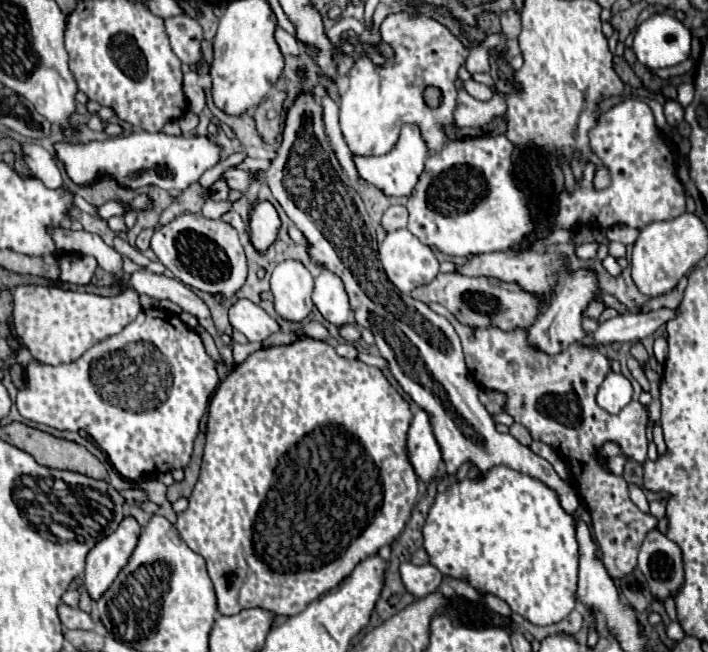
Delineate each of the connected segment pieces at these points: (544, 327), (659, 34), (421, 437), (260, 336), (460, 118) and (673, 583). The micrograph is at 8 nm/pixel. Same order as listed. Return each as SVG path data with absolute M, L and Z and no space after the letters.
M580 268L574 274L566 276L556 288L556 294L550 300L548 308L542 308L542 314L536 320L536 324L528 328L526 336L530 336L530 344L534 344L534 348L538 348L540 352L558 354L566 350L566 344L584 340L586 332L582 330L582 312L586 310L588 302L594 298L596 292L598 292L596 274L590 268Z
M654 14L634 32L632 50L648 68L668 68L684 62L690 54L690 30L668 14Z
M422 408L416 410L410 430L408 430L408 454L410 454L410 462L412 462L418 478L430 482L438 472L442 452L440 452L434 432L432 432L430 416Z
M246 298L236 300L230 306L228 316L232 328L242 332L250 342L264 342L274 332L280 332L278 322L268 312L264 312L258 304Z
M460 88L458 94L458 106L454 112L454 124L458 128L482 128L492 118L502 116L506 112L506 96L498 90L494 90L494 96L486 102L472 98L466 90Z
M652 530L644 538L638 566L648 580L652 594L660 600L666 600L666 596L676 596L684 582L682 552L658 530Z

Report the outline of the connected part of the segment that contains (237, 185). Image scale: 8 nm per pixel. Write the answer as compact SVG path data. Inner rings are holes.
M228 168L228 172L224 174L226 176L226 182L230 188L246 194L248 188L250 188L250 182L252 182L252 174L250 172L242 172L242 170L236 170L236 168Z

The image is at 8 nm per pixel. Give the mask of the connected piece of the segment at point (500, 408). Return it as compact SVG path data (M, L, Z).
M480 390L480 402L490 414L500 414L504 412L506 406L506 396L502 392L490 392L490 390Z

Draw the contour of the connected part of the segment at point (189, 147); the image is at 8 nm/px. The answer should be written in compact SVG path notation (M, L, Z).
M138 130L128 136L118 136L90 144L56 144L56 158L64 162L68 176L76 184L90 184L100 174L114 176L126 188L160 186L164 190L186 190L190 184L220 162L220 146L210 136L168 136L164 132Z

